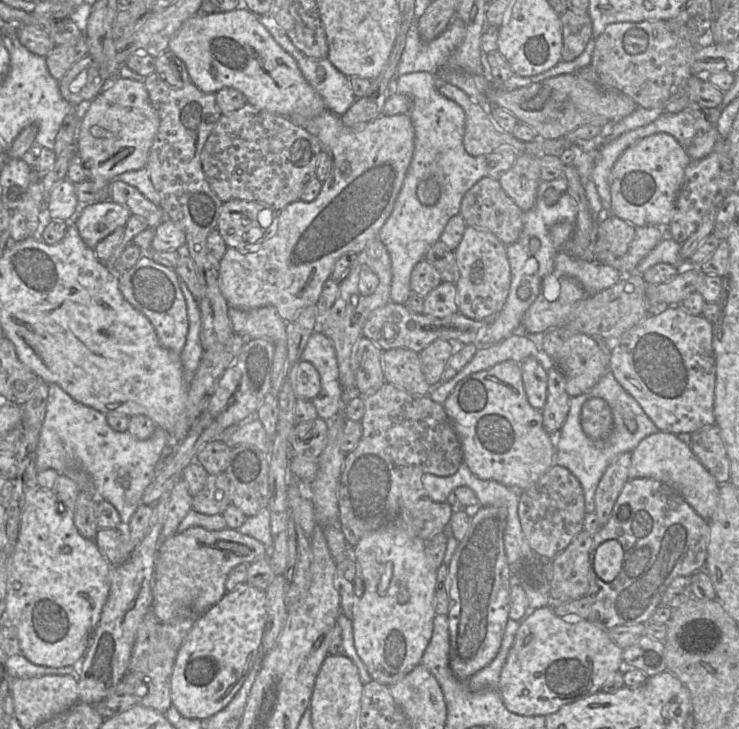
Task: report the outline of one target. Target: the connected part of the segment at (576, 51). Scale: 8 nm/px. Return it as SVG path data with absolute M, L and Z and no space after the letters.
M571 5L560 18L563 31L562 60L573 61L583 53L592 38L592 22L588 12L574 9Z

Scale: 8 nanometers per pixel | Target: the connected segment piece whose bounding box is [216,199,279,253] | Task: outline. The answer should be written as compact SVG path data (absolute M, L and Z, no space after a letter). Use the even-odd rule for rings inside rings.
M231 199L223 203L216 229L226 246L237 249L241 253L257 251L264 241L266 233L264 232L263 237L253 244L247 242L247 233L252 228L261 227L258 222L258 213L265 209L272 211L273 218L278 217L279 211L265 203L240 199Z

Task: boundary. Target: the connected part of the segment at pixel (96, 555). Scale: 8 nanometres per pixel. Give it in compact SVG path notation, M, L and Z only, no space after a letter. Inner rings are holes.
M35 487L28 489L20 519L20 528L13 555L8 563L7 570L7 595L4 622L13 626L18 635L21 653L33 664L47 667L61 668L73 666L83 658L91 644L94 632L100 621L101 612L105 605L110 590L111 565L99 551L95 540L84 538L77 530L74 523L74 514L65 505L58 501L51 489Z

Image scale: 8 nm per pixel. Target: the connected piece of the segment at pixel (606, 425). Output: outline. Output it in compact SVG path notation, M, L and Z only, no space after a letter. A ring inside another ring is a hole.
M599 397L587 400L581 410L581 427L592 440L604 440L613 427L613 418L607 402Z

